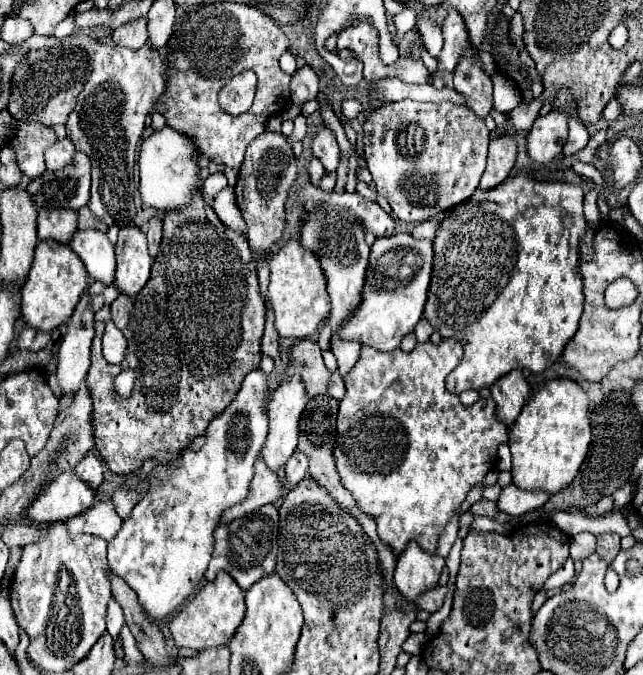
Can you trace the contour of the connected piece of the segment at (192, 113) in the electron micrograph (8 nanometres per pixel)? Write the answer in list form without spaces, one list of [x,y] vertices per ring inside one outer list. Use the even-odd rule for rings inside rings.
[[[216,2],[216,4],[204,4],[200,6],[182,26],[180,30],[180,38],[178,42],[172,46],[172,52],[166,56],[166,92],[164,92],[164,100],[162,104],[166,106],[166,120],[168,126],[176,128],[178,132],[186,134],[188,138],[194,140],[196,148],[202,152],[202,156],[206,156],[210,162],[216,164],[226,164],[230,168],[240,168],[242,160],[244,160],[244,152],[246,146],[260,134],[266,130],[266,122],[270,116],[276,116],[278,112],[282,112],[282,108],[286,110],[286,100],[290,100],[290,74],[284,74],[278,66],[278,58],[282,52],[286,52],[290,48],[288,38],[284,36],[284,32],[280,28],[276,28],[276,24],[262,14],[260,10],[246,6],[246,4],[236,4],[236,2]],[[240,70],[254,70],[258,76],[258,88],[256,88],[256,98],[252,108],[244,114],[230,116],[224,114],[218,106],[218,92],[220,88],[232,78],[232,72],[240,72]]]

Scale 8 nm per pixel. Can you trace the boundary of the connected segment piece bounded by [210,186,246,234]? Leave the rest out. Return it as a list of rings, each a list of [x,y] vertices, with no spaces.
[[[226,186],[216,198],[210,200],[210,206],[214,208],[214,212],[218,214],[218,218],[232,230],[238,230],[238,232],[246,232],[246,224],[244,224],[244,218],[240,216],[240,210],[236,208],[236,196],[234,196],[234,190],[230,186]]]

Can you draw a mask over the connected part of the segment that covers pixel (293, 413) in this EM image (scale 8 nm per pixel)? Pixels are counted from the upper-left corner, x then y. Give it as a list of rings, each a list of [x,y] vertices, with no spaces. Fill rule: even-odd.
[[[292,378],[284,384],[280,384],[274,392],[272,392],[272,398],[268,402],[268,420],[270,420],[270,430],[268,430],[268,438],[266,438],[266,444],[262,448],[262,458],[266,460],[266,464],[272,468],[272,470],[278,470],[282,464],[286,464],[286,460],[292,456],[292,452],[296,450],[296,444],[298,444],[298,422],[300,422],[300,416],[308,404],[308,394],[306,394],[306,388],[304,388],[304,382],[302,378]]]

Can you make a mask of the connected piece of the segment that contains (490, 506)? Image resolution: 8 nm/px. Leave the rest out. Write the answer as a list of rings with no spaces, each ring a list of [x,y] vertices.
[[[482,498],[480,502],[476,502],[476,504],[472,504],[472,508],[470,508],[470,512],[474,514],[474,516],[488,516],[488,518],[496,518],[498,516],[498,506],[496,506],[496,502],[490,502],[490,500],[486,500],[486,498]]]

